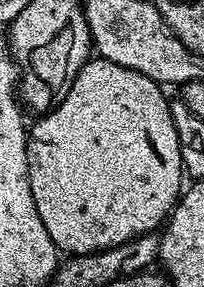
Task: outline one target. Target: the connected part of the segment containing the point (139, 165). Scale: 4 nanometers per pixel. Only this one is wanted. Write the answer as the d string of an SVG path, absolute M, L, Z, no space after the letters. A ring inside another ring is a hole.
M95 56L86 62L81 72L77 72L73 80L73 88L69 88L63 103L42 115L35 127L33 125L30 127L27 140L27 167L33 192L33 204L37 204L37 216L41 216L41 224L45 224L45 232L49 232L53 244L64 255L95 254L98 250L108 250L125 244L131 238L138 238L140 234L158 231L178 203L179 195L185 186L185 171L181 160L181 148L177 140L177 128L173 124L171 115L171 102L163 95L163 90L164 87L154 82L149 76L133 68L113 64L107 58Z

